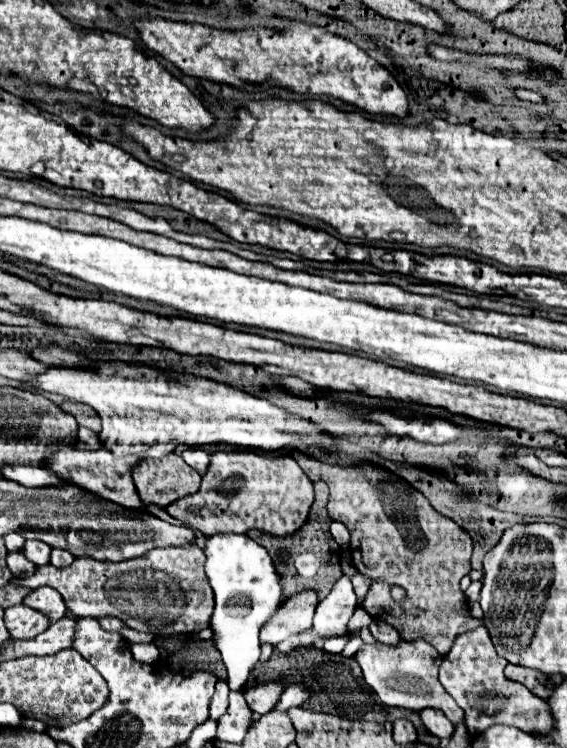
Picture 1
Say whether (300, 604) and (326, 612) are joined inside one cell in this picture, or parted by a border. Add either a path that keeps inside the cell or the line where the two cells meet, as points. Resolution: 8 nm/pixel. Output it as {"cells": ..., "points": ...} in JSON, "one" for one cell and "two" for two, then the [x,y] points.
{"cells":"two","points":[[275,647],[286,639],[303,636],[304,633],[312,629],[316,607],[320,600]]}

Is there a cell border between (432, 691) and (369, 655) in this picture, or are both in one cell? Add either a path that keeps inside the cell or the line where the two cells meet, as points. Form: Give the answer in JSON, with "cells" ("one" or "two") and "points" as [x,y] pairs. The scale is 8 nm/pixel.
{"cells":"one","points":[[396,675]]}

